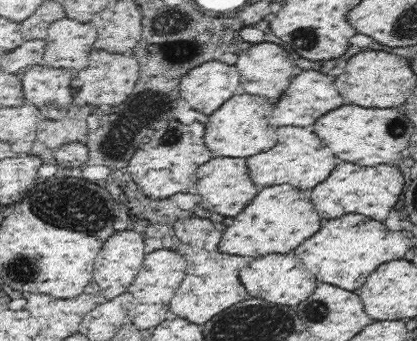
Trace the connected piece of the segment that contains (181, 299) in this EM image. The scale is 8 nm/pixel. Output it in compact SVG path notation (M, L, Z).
M185 217L174 222L174 233L181 244L177 250L188 262L186 275L175 292L175 298L171 300L171 310L177 316L187 318L189 322L195 324L205 324L221 310L252 298L247 294L245 286L239 282L239 270L247 266L249 260L219 252L218 244L223 234L215 229L213 221L199 217Z

